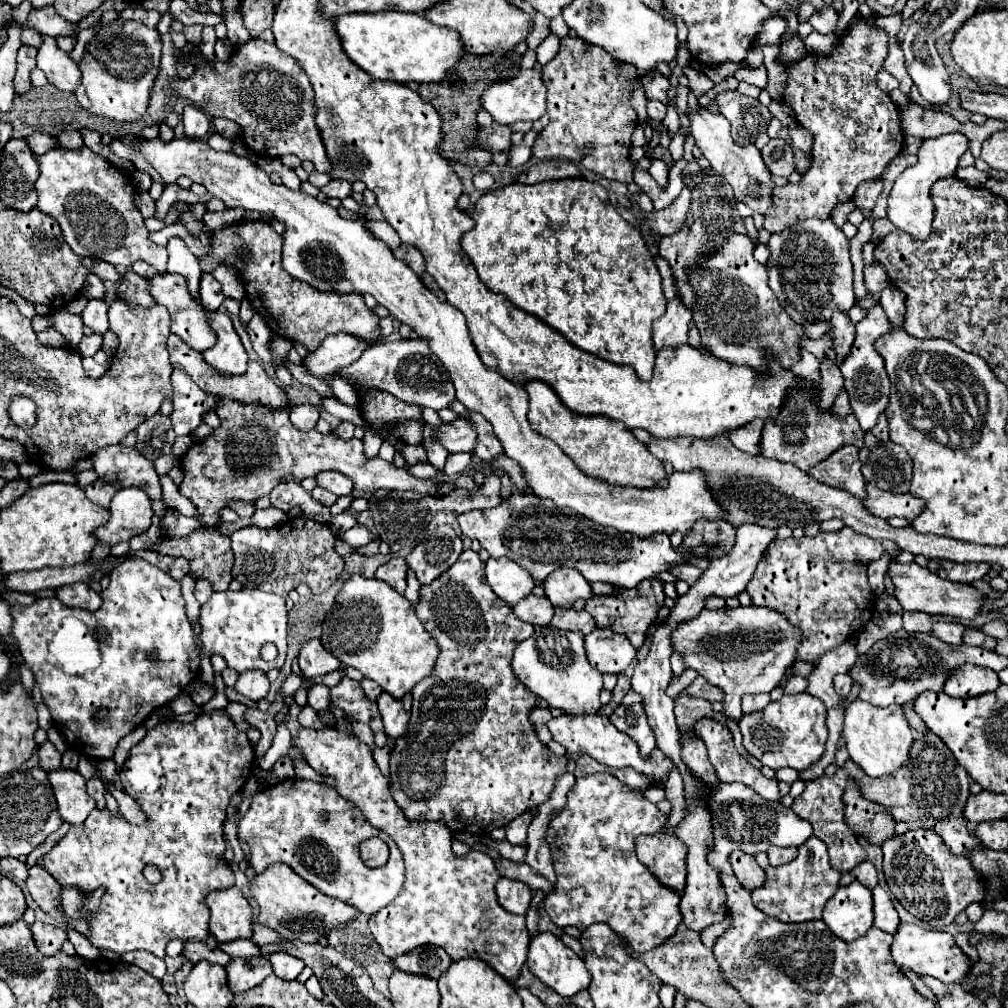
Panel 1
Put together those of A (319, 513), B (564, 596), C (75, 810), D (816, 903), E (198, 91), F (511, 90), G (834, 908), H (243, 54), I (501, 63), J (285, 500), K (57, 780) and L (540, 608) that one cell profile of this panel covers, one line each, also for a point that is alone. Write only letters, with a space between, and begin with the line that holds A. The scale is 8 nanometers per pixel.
A J
B
C K
D
E H
F
G
I
L

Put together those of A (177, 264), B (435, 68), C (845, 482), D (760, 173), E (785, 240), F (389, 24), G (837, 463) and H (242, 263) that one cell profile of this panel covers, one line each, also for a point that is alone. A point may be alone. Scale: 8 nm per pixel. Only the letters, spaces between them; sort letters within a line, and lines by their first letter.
A
B F
C G
D
E
H

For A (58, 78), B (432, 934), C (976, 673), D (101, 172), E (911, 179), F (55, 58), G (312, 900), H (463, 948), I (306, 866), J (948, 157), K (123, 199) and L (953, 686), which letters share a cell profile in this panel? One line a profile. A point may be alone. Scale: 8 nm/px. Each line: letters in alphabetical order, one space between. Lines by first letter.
A F
B H
C L
D K
E J
G
I

